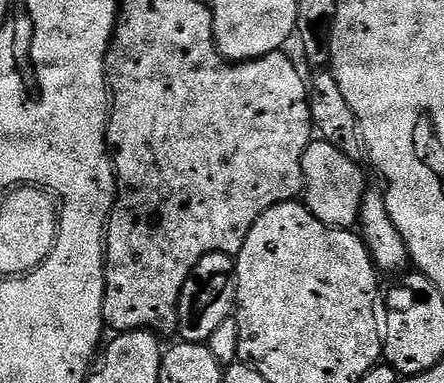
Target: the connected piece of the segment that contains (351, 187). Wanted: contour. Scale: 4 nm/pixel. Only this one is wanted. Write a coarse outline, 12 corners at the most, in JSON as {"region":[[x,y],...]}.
{"region":[[335,144],[303,152],[303,205],[336,230],[356,227],[367,189]]}

